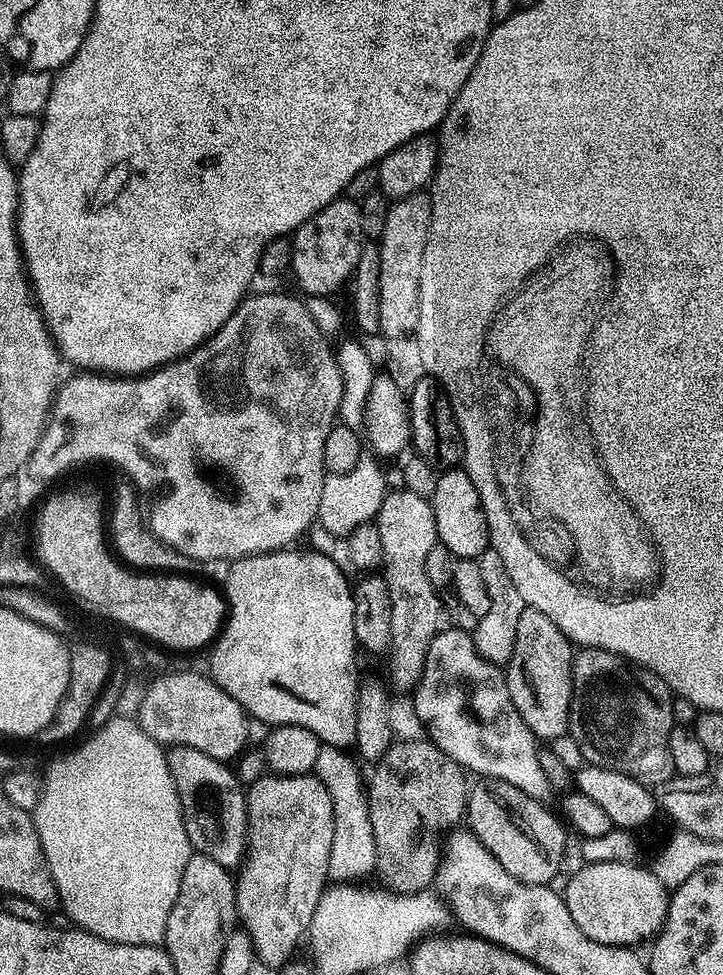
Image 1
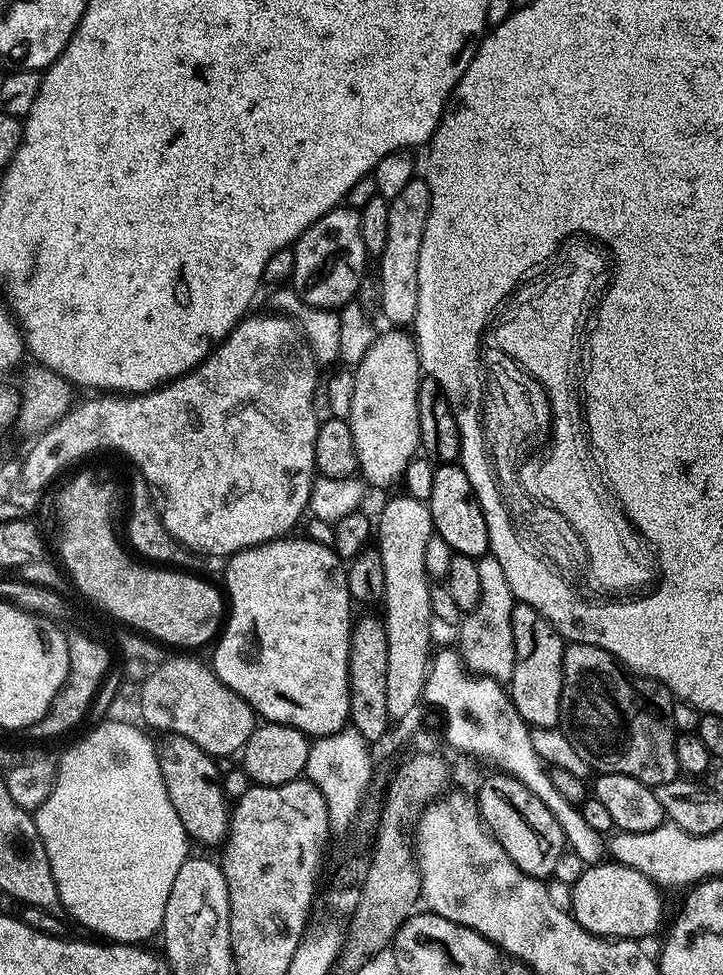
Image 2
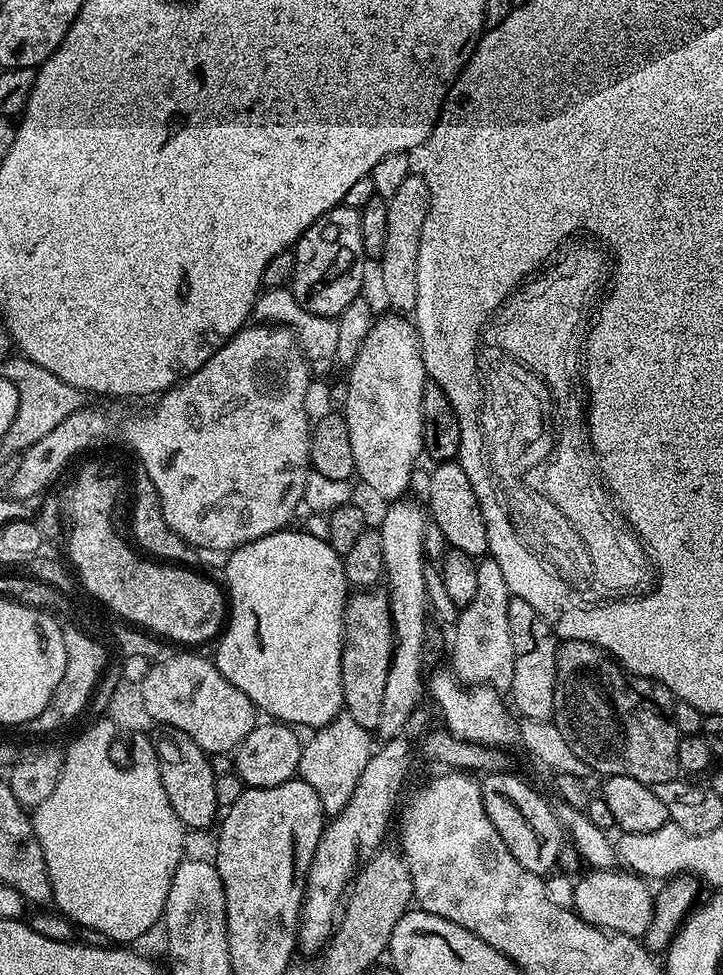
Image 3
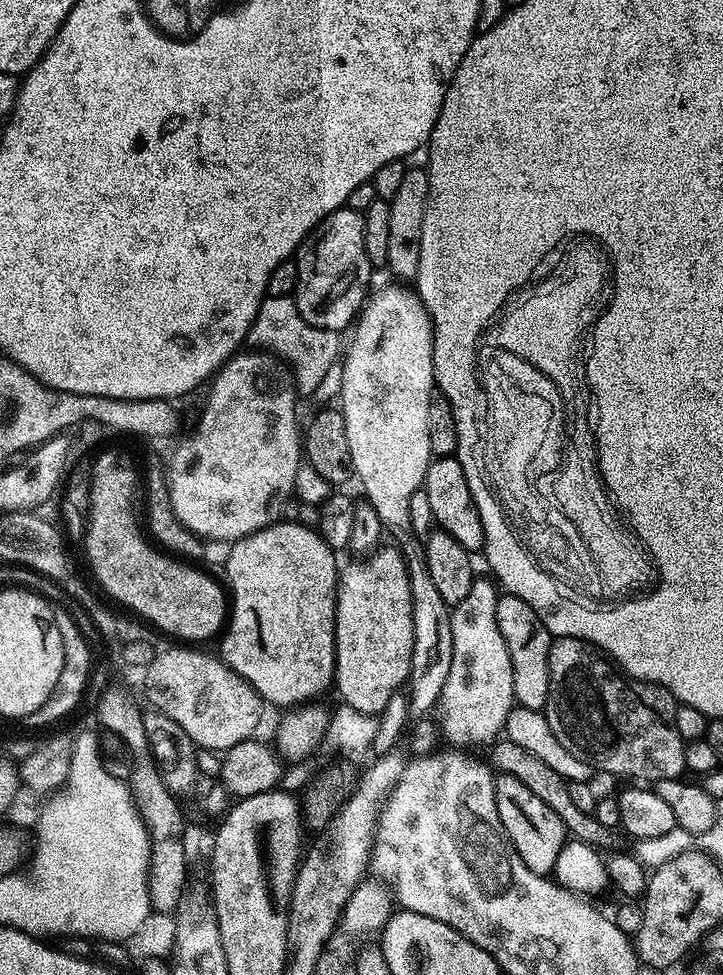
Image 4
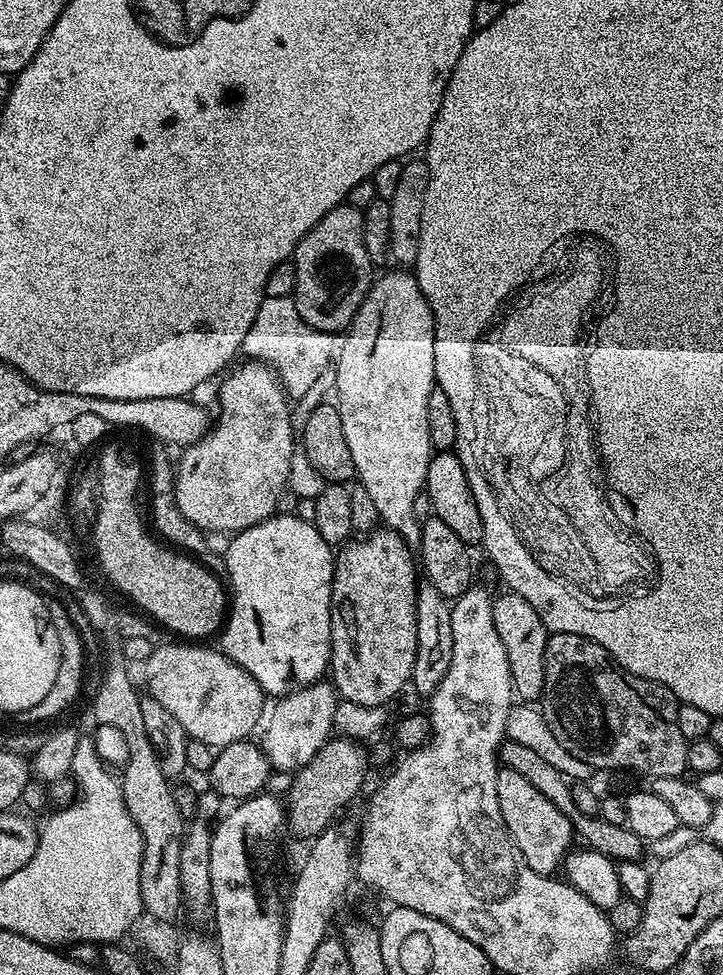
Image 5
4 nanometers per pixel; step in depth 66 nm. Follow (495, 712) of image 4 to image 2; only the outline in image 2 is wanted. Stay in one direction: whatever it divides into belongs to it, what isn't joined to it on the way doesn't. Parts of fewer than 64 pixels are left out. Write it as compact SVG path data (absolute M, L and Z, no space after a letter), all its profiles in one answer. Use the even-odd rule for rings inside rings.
M492 555L481 556L476 560L478 579L482 585L480 605L463 617L464 625L460 628L460 644L458 651L475 673L491 676L499 682L511 681L514 674L514 630L512 629L512 611L518 602L510 590L510 582L506 582L506 574L498 558Z

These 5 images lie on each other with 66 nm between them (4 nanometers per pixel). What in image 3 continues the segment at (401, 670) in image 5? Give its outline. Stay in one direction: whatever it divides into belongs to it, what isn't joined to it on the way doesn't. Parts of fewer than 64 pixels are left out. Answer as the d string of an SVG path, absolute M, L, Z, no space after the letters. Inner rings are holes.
M356 590L344 610L342 686L346 714L366 731L375 733L382 722L382 694L392 661L392 606L387 591Z

